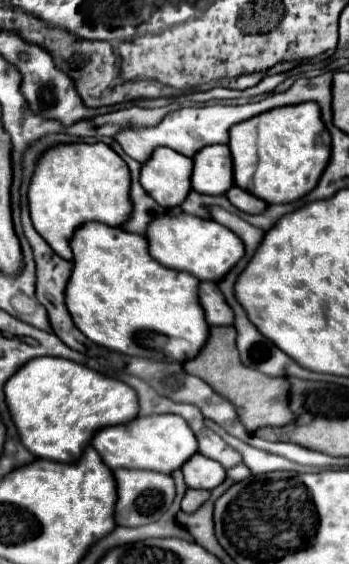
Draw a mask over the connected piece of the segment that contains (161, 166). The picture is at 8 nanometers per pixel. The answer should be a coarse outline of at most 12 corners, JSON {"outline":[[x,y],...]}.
{"outline":[[159,146],[139,182],[169,210],[191,190],[191,158]]}

